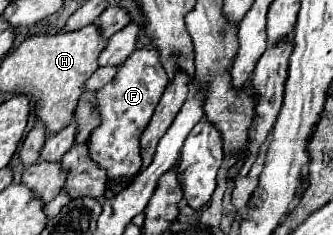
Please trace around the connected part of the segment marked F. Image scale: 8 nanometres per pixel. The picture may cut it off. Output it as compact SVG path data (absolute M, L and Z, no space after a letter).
M143 47L137 49L133 55L129 55L127 61L119 65L115 79L97 91L97 109L99 109L101 125L97 125L91 131L87 147L89 147L91 161L107 171L109 181L131 179L139 173L143 165L139 139L147 123L151 121L151 115L167 83L169 77L161 65L159 51Z

